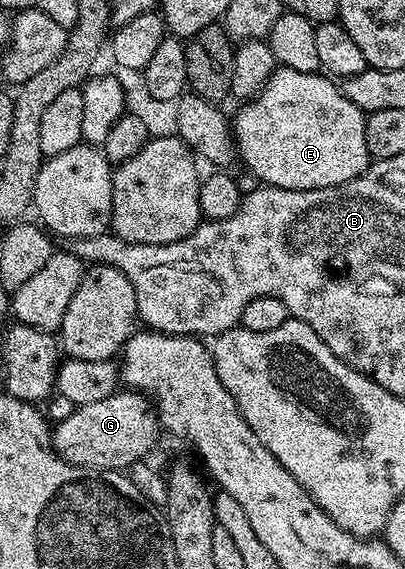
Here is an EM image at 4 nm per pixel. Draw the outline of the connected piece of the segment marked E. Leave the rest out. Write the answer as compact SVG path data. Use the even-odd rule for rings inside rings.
M278 67L270 78L267 79L266 85L255 97L249 98L245 102L246 105L238 114L232 117L233 141L236 146L237 156L242 157L242 161L259 177L262 185L275 185L281 189L323 189L324 187L336 187L340 183L348 183L352 179L356 179L364 172L371 163L371 155L368 151L368 143L364 143L364 127L366 126L367 114L363 113L360 107L356 107L356 103L352 103L342 94L341 88L329 76L323 75L321 72L305 73L304 71L292 71Z

